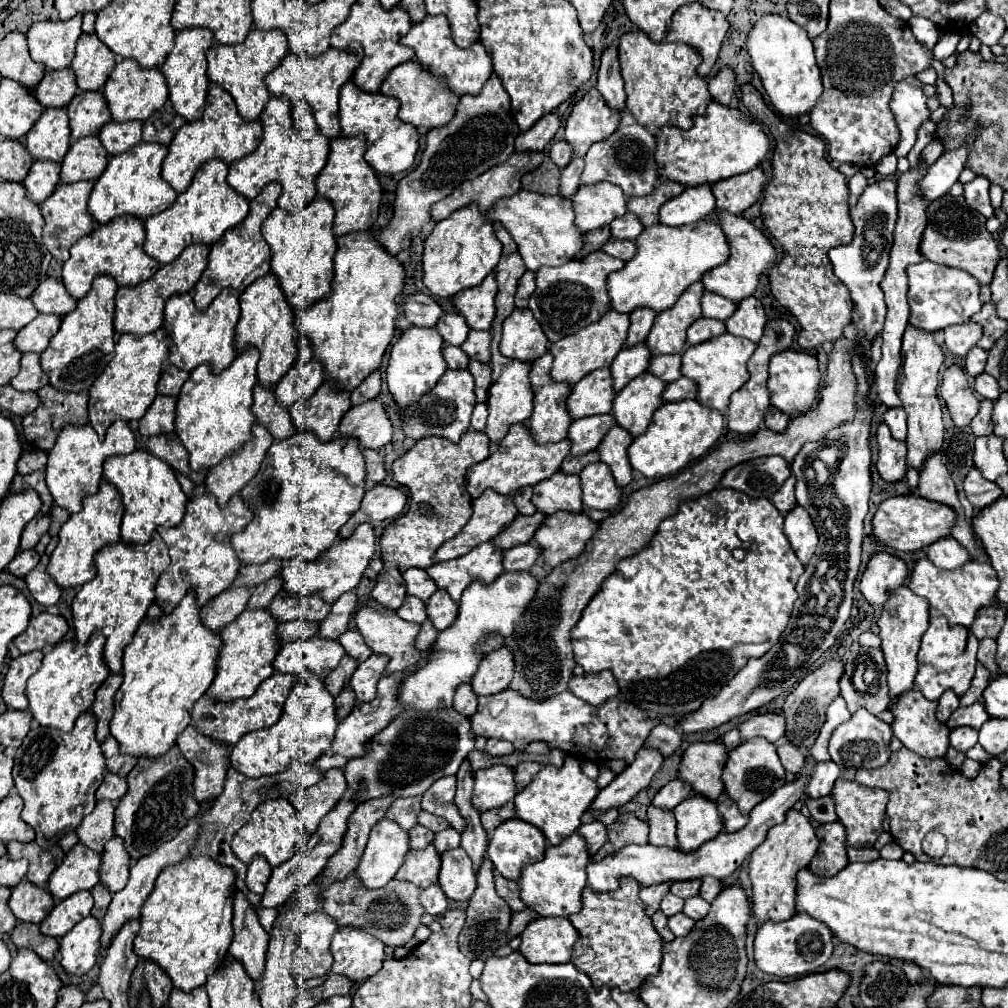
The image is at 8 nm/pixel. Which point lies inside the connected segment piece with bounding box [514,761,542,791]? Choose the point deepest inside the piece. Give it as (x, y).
(525, 772)

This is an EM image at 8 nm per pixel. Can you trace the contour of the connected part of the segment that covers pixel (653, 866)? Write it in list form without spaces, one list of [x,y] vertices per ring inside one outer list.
[[[810,749],[804,751],[804,757],[806,757],[806,767],[802,767],[802,773],[798,773],[794,781],[784,783],[780,789],[776,789],[766,801],[762,801],[762,805],[756,805],[750,811],[750,821],[744,829],[736,833],[722,831],[718,837],[714,837],[712,841],[706,841],[704,845],[700,845],[696,851],[690,851],[690,853],[680,851],[680,849],[658,849],[650,844],[627,845],[617,851],[616,855],[608,855],[598,863],[588,865],[588,887],[592,891],[616,891],[620,887],[622,877],[632,877],[644,887],[666,883],[666,881],[692,881],[692,879],[702,879],[702,877],[716,877],[722,881],[730,877],[742,865],[742,861],[766,839],[768,829],[782,823],[786,817],[786,811],[792,809],[792,805],[802,799],[802,793],[806,791],[806,785],[810,781],[810,773],[814,771],[814,765],[816,765],[816,759],[812,757]]]

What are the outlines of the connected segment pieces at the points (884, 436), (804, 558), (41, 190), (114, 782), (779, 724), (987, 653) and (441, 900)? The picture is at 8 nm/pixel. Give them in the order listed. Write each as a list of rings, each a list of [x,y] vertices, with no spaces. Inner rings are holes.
[[[880,423],[876,429],[878,443],[878,473],[886,481],[900,481],[906,475],[906,443],[896,441],[890,435],[890,429]]]
[[[796,505],[786,515],[784,533],[786,533],[792,549],[796,551],[798,559],[806,565],[810,561],[810,557],[814,555],[816,545],[818,545],[818,533],[816,533],[816,527],[810,521],[810,515],[806,513],[806,509]]]
[[[38,159],[34,161],[34,165],[30,167],[30,171],[24,179],[28,197],[38,205],[54,193],[58,183],[60,183],[60,163],[38,161]]]
[[[106,773],[102,785],[96,791],[96,799],[110,799],[118,803],[126,791],[128,791],[126,777],[114,777],[114,773]]]
[[[764,713],[764,715],[754,715],[748,721],[744,721],[738,729],[742,733],[742,739],[752,739],[752,737],[764,737],[770,743],[776,743],[786,735],[786,719],[782,713]]]
[[[982,639],[978,649],[978,661],[990,669],[990,673],[998,673],[996,665],[996,641],[994,639]]]
[[[438,883],[422,891],[420,903],[426,907],[426,913],[430,915],[442,915],[448,909],[448,897],[442,893],[442,887]]]

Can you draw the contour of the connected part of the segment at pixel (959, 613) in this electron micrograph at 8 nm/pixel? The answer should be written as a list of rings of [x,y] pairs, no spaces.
[[[922,559],[916,563],[908,585],[914,593],[930,601],[930,617],[946,617],[950,625],[962,625],[966,629],[972,627],[980,609],[998,605],[996,601],[998,577],[994,567],[986,559],[974,559],[956,571],[936,569],[928,559]]]

